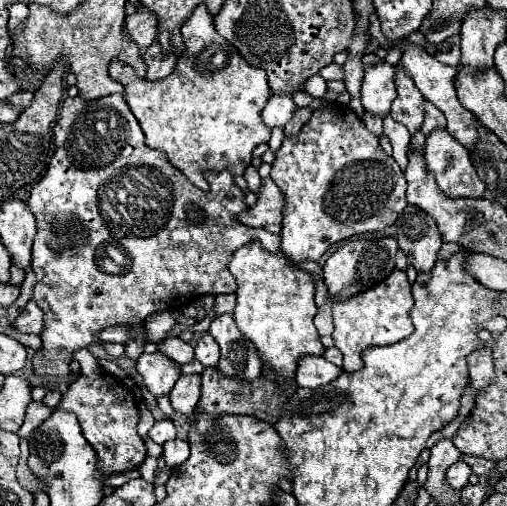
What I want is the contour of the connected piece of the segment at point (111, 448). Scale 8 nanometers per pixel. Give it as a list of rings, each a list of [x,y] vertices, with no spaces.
[[[87,348],[77,350],[73,354],[73,360],[79,362],[81,376],[63,394],[59,408],[73,412],[77,416],[83,436],[95,450],[95,454],[99,458],[97,466],[105,476],[139,468],[143,464],[143,460],[147,458],[147,448],[145,448],[145,442],[137,434],[139,408],[137,408],[133,394],[129,390],[125,390],[115,376],[111,376],[103,370]]]

